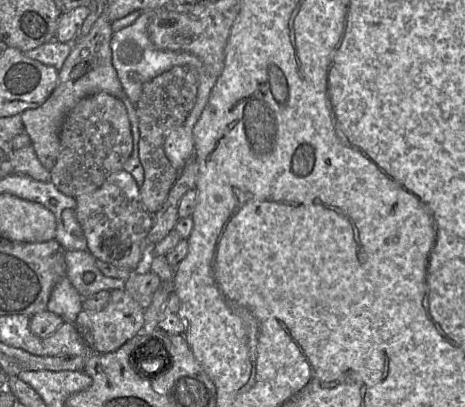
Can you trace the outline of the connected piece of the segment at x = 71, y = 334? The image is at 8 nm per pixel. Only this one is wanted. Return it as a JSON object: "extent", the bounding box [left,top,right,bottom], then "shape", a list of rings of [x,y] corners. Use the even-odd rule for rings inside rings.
{"extent":[42,322,92,356],"shape":[[[64,322],[54,333],[42,340],[44,356],[78,356],[92,352],[74,324]]]}

